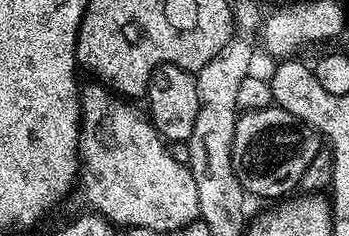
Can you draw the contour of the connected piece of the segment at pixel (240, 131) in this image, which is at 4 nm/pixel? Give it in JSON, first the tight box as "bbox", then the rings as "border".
{"bbox":[233,107,323,197],"border":[[[276,107],[251,109],[237,119],[233,140],[233,166],[241,188],[257,197],[281,197],[300,186],[303,171],[323,148],[322,138],[312,125]]]}

